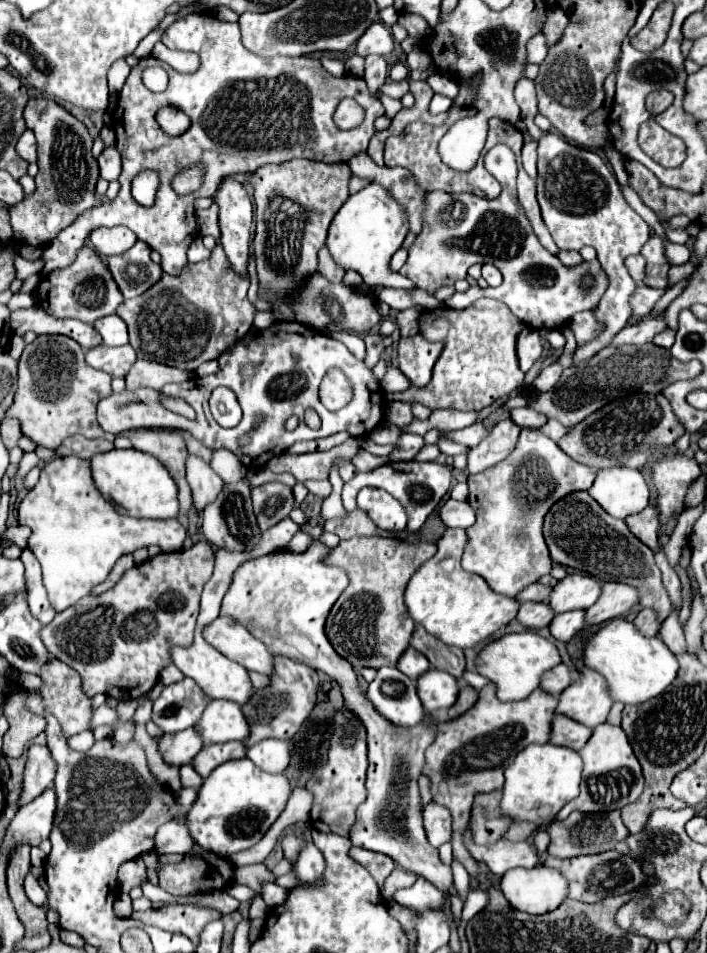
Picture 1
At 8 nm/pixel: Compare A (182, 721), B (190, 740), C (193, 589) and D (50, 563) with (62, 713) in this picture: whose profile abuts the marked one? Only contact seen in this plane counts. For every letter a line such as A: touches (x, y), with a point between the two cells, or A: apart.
A: apart
B: apart
C: touches (72, 669)
D: apart

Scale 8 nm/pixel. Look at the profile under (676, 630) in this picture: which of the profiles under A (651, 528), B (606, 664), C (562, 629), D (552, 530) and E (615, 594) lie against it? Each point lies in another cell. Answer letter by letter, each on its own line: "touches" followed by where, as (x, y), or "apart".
A: apart
B: touches (666, 645)
C: apart
D: touches (667, 617)
E: apart

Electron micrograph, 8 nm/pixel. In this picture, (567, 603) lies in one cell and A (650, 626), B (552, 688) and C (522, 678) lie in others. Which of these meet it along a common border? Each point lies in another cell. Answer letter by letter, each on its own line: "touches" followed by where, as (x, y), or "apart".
A: apart
B: apart
C: apart

